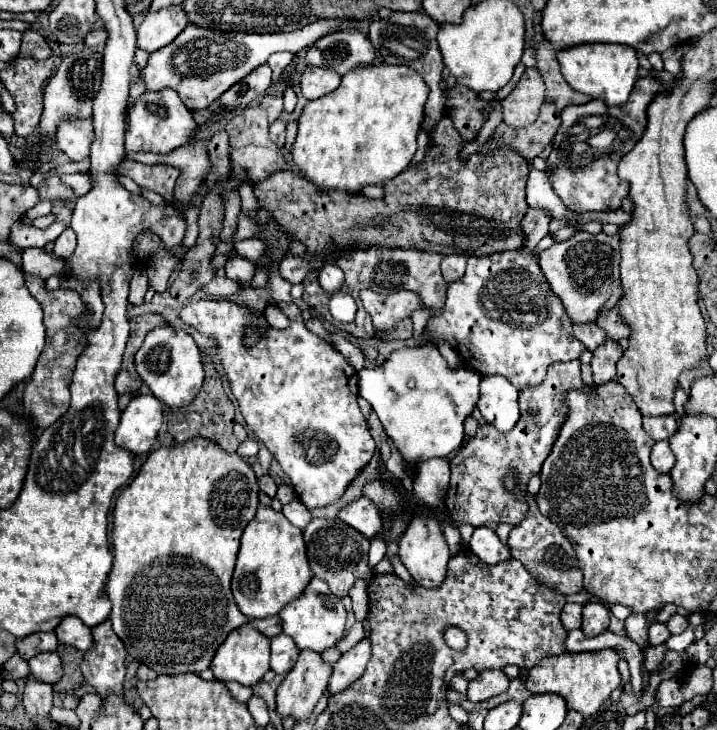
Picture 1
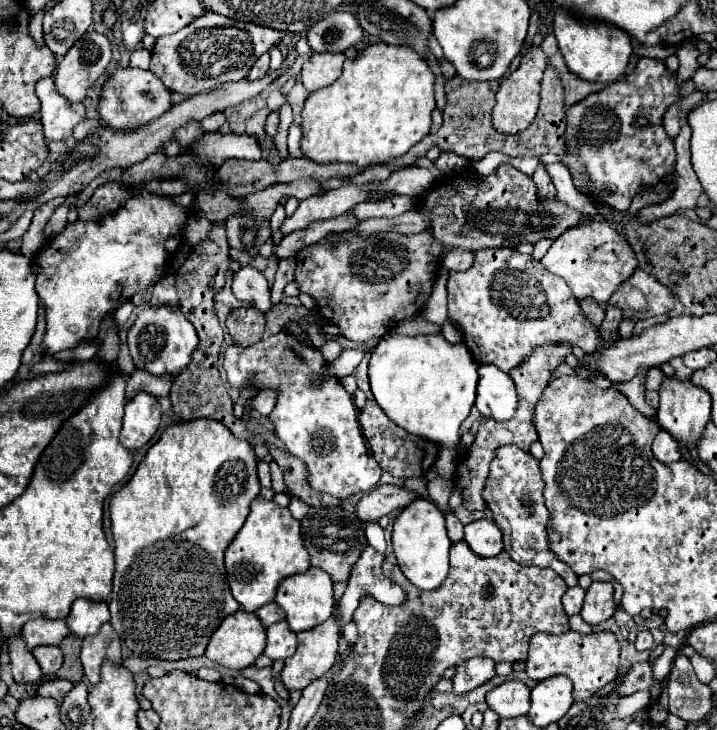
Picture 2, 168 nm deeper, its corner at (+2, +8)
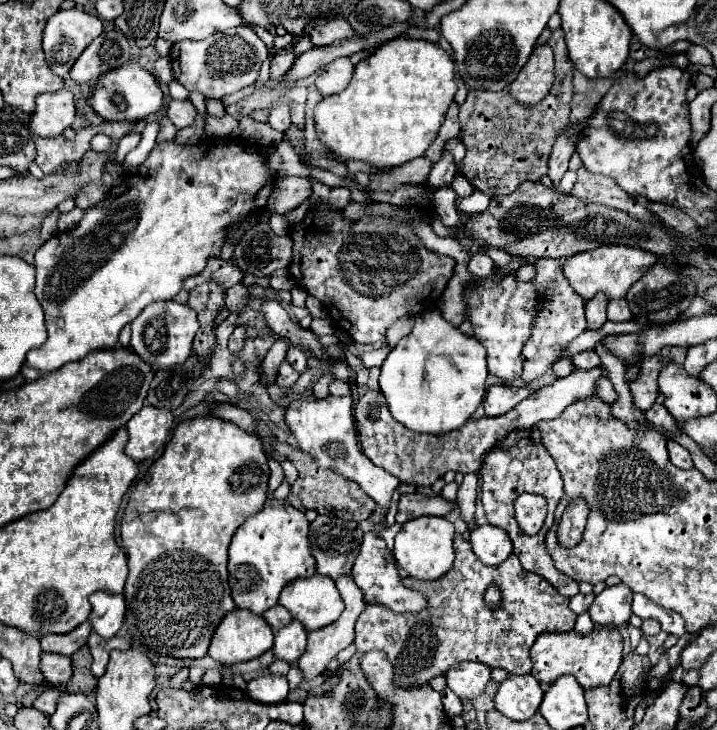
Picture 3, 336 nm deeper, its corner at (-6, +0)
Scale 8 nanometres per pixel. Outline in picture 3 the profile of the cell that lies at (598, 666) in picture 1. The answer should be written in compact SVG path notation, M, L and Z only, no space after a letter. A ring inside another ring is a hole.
M596 627L588 635L578 635L578 633L562 633L562 635L538 635L536 643L530 649L532 657L532 675L540 683L554 683L562 675L574 675L576 681L582 685L582 689L596 689L596 687L606 687L612 683L614 675L618 673L622 665L622 635L618 629L606 629L606 627Z

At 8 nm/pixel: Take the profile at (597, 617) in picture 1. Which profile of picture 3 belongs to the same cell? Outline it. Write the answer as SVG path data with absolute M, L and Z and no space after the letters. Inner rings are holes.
M624 583L606 587L600 595L594 597L594 603L590 605L588 613L598 627L622 627L630 621L630 601L632 601L632 589Z

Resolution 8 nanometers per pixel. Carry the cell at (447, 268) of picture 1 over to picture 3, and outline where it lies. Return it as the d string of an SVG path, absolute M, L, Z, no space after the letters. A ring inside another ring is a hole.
M474 253L474 255L470 255L468 271L470 271L474 277L478 277L478 279L488 277L488 275L492 273L492 269L494 269L494 261L492 261L486 253Z

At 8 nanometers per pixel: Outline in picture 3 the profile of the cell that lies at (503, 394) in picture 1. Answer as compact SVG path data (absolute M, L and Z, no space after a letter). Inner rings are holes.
M490 385L484 397L484 409L488 417L500 417L514 409L522 399L532 395L530 387L516 387L516 385Z

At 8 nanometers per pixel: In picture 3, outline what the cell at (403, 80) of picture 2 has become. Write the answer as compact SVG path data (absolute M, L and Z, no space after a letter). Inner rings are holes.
M392 39L360 61L348 87L314 107L318 139L344 161L364 161L378 169L404 165L428 151L454 101L452 59L424 39Z

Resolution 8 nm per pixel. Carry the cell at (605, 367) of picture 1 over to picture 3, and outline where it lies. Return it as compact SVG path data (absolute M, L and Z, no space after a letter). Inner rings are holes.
M624 299L608 303L608 319L614 321L614 323L622 323L622 321L630 321L632 319L632 313L630 313L630 309L628 309Z

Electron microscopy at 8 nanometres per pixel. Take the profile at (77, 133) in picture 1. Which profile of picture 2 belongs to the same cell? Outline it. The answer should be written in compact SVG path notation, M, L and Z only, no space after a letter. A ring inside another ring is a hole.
M46 77L36 83L36 95L40 99L40 123L46 139L60 141L72 129L86 119L86 107L82 103L70 103L66 97L56 93L54 79Z

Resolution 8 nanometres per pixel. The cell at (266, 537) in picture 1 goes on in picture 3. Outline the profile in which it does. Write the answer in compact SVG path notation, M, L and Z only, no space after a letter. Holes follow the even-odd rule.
M266 499L264 507L254 517L248 517L240 525L240 529L228 549L230 589L232 589L234 603L240 609L260 615L278 603L278 597L280 597L280 591L284 589L284 585L288 585L294 579L310 577L316 573L316 561L314 561L314 557L310 553L310 545L308 545L308 525L310 523L306 521L306 517L300 509L292 507L288 501L274 501L274 499Z

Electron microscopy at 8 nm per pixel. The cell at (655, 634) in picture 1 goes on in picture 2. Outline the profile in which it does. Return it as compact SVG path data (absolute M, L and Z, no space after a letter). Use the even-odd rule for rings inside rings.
M642 629L638 633L638 639L636 639L636 649L638 651L646 651L646 649L652 649L654 647L654 641L652 641L652 635L648 629Z

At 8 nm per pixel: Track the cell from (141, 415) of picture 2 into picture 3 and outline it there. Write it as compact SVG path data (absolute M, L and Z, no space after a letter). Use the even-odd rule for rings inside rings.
M144 405L130 421L128 421L128 445L126 455L134 461L142 461L154 457L156 451L164 445L170 427L172 427L172 413L166 409L158 409L152 405Z

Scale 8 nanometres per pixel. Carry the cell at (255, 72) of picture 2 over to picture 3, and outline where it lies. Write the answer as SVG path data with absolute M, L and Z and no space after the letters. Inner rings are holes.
M282 51L278 55L272 57L270 61L270 79L280 79L288 73L288 69L292 67L296 55L294 53L288 53L288 51Z

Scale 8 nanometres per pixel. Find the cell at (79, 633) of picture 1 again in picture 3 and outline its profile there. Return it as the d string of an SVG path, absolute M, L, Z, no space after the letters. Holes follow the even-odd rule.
M94 593L90 597L90 605L92 605L92 613L90 613L88 621L90 621L92 629L104 639L114 637L116 631L122 627L124 611L126 611L122 595Z

